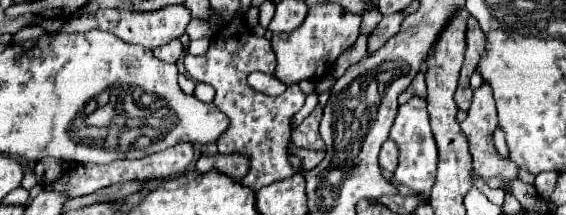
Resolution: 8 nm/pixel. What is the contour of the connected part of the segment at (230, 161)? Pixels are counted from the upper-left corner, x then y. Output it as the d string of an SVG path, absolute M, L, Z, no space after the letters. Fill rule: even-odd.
M218 152L218 154L212 154L212 156L202 154L198 158L198 162L196 162L196 170L204 174L210 168L218 168L220 172L224 172L224 174L240 180L248 172L250 160L248 160L246 154L238 154L238 152L236 154L220 154Z

